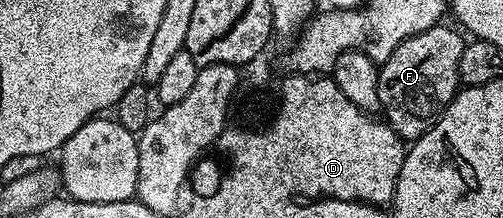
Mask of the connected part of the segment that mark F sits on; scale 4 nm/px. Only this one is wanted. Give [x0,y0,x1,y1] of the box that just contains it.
[379,22,467,142]

